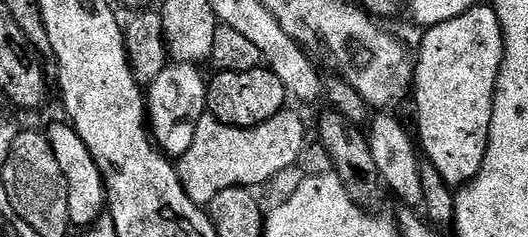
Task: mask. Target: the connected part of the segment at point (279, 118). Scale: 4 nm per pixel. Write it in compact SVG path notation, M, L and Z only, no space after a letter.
M284 109L276 117L264 121L255 127L230 127L215 119L213 115L203 114L201 121L196 125L196 133L192 137L192 145L188 145L186 152L177 160L178 176L192 201L199 205L210 204L212 199L224 189L244 187L257 189L261 183L277 177L281 171L293 168L300 157L300 145L304 145L308 128L302 124L302 119L291 109Z

